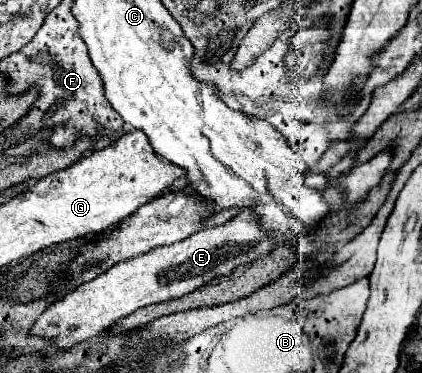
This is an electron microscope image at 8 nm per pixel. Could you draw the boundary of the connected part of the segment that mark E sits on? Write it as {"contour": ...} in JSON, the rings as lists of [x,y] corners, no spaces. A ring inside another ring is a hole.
{"contour":[[[240,212],[240,216],[228,220],[222,226],[204,228],[172,246],[160,246],[138,258],[112,266],[102,276],[78,286],[74,292],[50,304],[36,318],[30,334],[50,340],[52,346],[60,352],[70,350],[84,340],[96,338],[116,320],[132,314],[134,310],[182,298],[184,294],[200,288],[204,282],[230,274],[236,266],[248,264],[274,248],[274,238],[270,238],[268,232],[260,230],[258,220],[248,212]]]}

